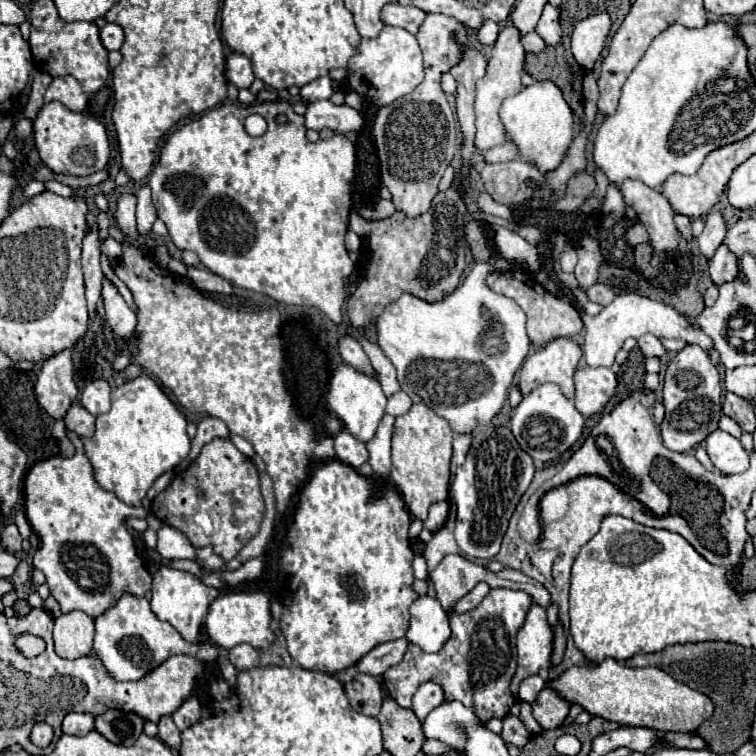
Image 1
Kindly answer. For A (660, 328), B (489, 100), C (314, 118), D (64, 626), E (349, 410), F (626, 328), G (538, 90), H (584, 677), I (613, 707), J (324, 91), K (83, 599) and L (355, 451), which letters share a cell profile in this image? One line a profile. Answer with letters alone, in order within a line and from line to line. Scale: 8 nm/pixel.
A F
B
C
D
E
G
H I
J
K
L

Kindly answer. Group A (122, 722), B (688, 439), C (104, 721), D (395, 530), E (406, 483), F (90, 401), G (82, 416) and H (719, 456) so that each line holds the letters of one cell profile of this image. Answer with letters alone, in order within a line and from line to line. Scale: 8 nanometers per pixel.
A C
B
D
E
F
G
H

